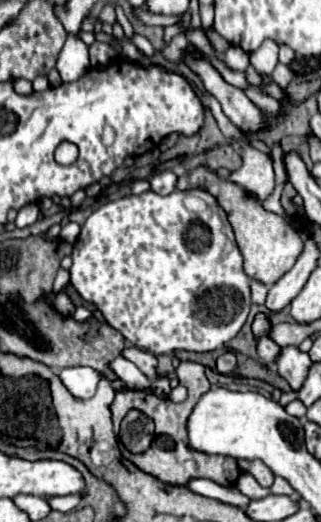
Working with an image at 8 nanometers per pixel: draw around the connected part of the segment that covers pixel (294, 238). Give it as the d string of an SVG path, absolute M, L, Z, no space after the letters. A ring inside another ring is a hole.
M198 166L192 172L188 172L186 180L188 180L188 186L182 188L182 176L180 176L180 182L178 182L180 190L202 188L202 190L210 192L218 200L218 204L224 208L224 212L228 214L228 220L236 234L238 248L244 256L244 272L250 278L254 278L266 286L272 286L278 278L282 278L294 266L298 254L302 252L304 242L302 242L298 230L290 222L286 222L282 216L278 216L274 212L266 212L262 208L262 204L258 202L258 198L250 196L248 190L244 190L242 186L238 186L230 180L220 178L216 172L204 168L204 166Z

